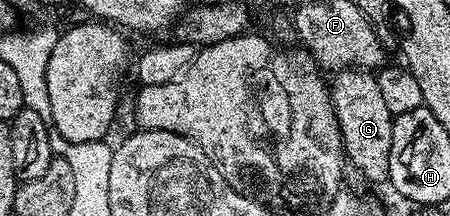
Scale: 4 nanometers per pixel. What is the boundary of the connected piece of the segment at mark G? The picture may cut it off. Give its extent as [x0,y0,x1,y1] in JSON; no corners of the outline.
[332,68,394,185]

